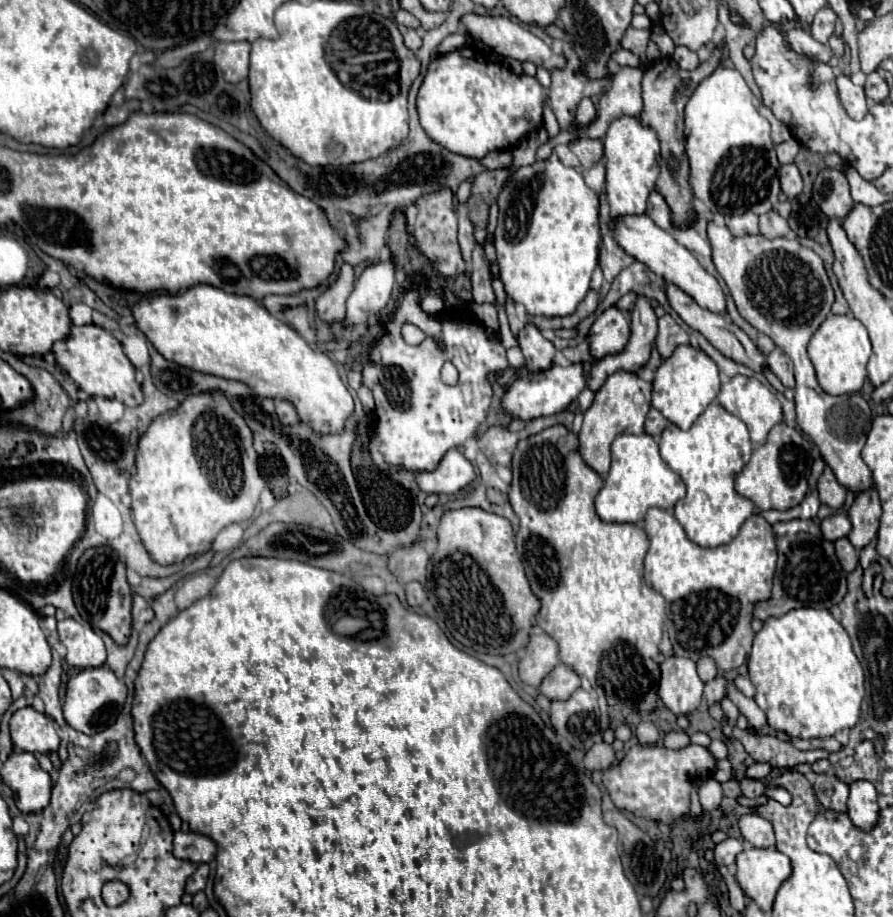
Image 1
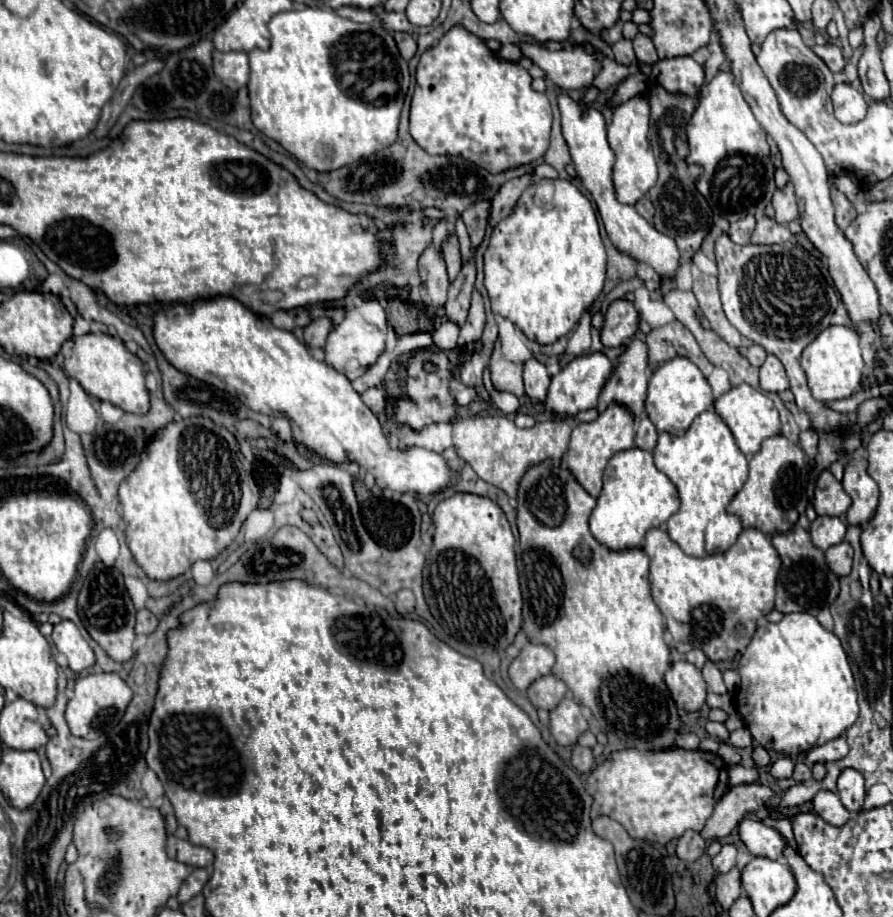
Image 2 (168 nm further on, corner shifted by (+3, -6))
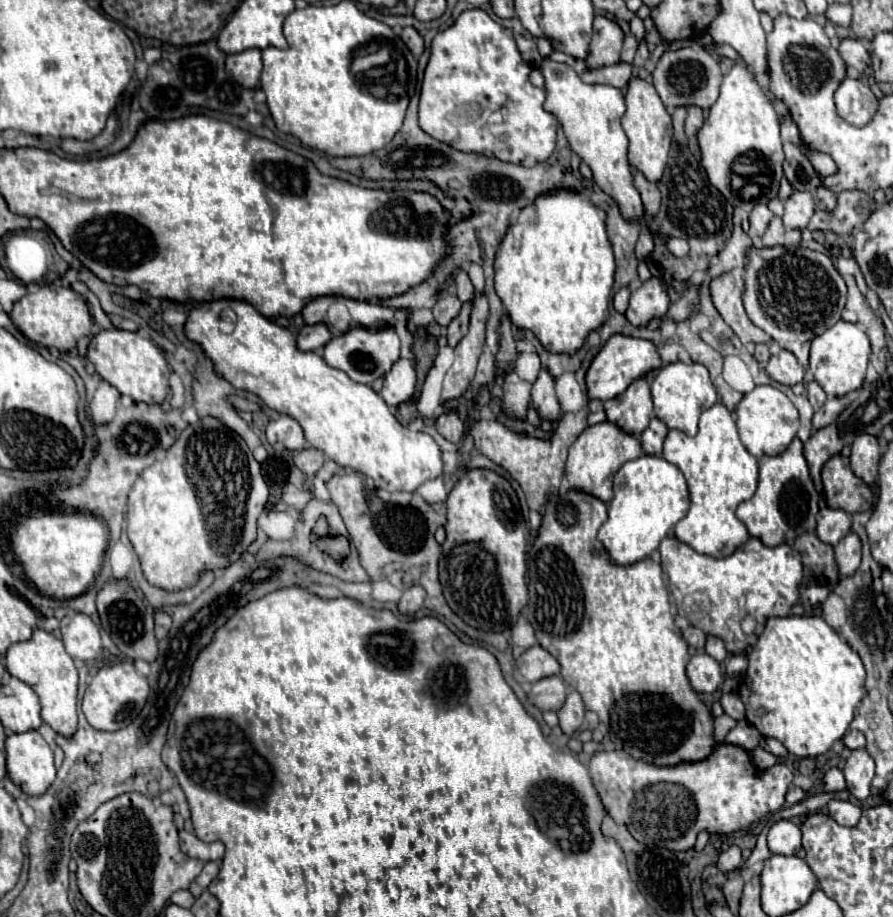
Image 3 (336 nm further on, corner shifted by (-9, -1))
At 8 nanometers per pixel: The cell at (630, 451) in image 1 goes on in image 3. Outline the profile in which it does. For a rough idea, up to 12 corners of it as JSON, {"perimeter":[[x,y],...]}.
{"perimeter":[[642,454],[614,474],[598,538],[634,564],[686,516],[684,474]]}

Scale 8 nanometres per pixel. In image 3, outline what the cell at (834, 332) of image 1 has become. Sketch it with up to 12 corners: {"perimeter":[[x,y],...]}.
{"perimeter":[[840,320],[812,340],[810,372],[828,396],[862,386],[870,350]]}

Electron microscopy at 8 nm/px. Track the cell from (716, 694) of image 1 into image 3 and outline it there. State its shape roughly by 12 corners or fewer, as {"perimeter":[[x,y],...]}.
{"perimeter":[[708,636],[706,652],[724,662],[726,648],[720,638]]}

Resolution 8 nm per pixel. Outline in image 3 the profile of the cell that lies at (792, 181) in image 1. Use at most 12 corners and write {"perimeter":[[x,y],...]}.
{"perimeter":[[794,190],[784,202],[782,220],[804,230],[814,214],[812,196]]}

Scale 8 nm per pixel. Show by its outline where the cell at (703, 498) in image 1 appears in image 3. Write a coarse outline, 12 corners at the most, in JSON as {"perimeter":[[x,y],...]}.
{"perimeter":[[724,404],[694,438],[670,430],[662,456],[682,470],[690,510],[676,538],[732,554],[750,538],[736,506],[758,458]]}

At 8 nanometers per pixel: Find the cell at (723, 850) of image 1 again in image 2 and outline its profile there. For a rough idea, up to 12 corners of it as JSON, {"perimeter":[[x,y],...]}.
{"perimeter":[[722,845],[712,859],[716,873],[728,873],[736,865],[736,847]]}

